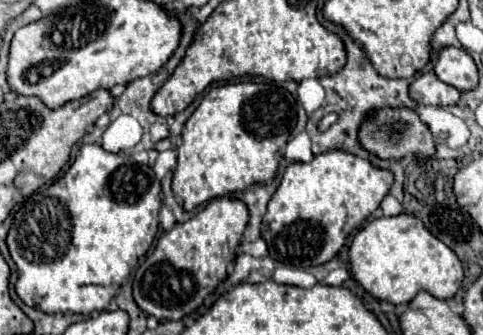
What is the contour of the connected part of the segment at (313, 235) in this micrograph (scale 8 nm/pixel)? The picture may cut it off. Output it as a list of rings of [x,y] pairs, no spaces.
[[[328,150],[314,156],[312,162],[296,162],[284,170],[282,182],[268,202],[268,212],[262,220],[262,238],[268,244],[268,252],[276,262],[310,268],[316,264],[330,262],[340,248],[346,244],[346,238],[380,206],[382,198],[390,192],[394,182],[394,172],[374,166],[370,160],[364,160],[346,150]]]

